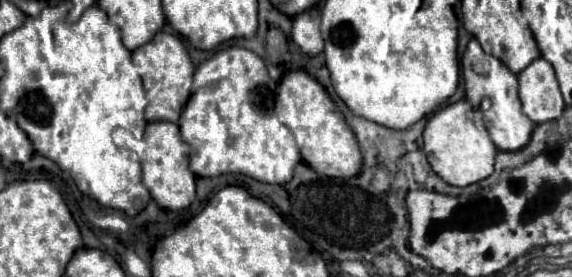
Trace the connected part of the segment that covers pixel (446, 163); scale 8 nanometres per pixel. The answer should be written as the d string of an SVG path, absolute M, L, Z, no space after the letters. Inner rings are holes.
M467 100L447 104L441 110L437 110L425 124L423 142L425 142L423 148L427 152L427 160L429 160L431 168L447 184L469 186L473 182L485 180L493 172L493 160L495 160L497 148L491 142L485 126L483 126L481 110L473 108Z

